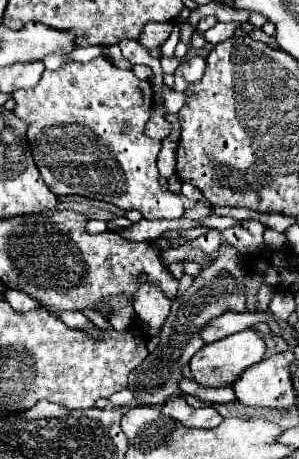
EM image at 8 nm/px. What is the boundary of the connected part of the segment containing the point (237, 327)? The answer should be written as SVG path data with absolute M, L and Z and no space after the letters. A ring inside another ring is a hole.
M225 312L223 316L215 318L211 324L207 324L201 332L201 338L209 344L209 342L217 342L229 334L235 334L235 332L241 332L241 330L247 330L251 328L255 322L267 322L272 332L275 334L281 334L281 328L279 325L266 313L266 312L245 312L245 314L239 314L239 312Z

